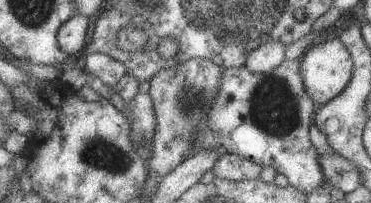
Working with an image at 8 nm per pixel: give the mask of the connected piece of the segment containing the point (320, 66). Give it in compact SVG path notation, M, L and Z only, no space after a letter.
M340 38L311 47L300 65L306 89L320 106L337 97L353 77L354 61Z

